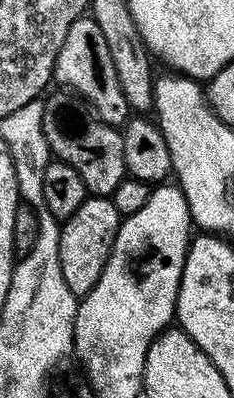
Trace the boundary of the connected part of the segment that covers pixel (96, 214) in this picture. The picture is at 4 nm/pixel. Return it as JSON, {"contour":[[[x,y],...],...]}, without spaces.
{"contour":[[[90,195],[84,203],[80,203],[76,215],[61,222],[60,275],[64,275],[64,283],[68,283],[68,291],[72,291],[74,297],[81,299],[88,296],[92,287],[100,283],[100,275],[104,275],[104,267],[108,263],[123,220],[111,198]]]}

